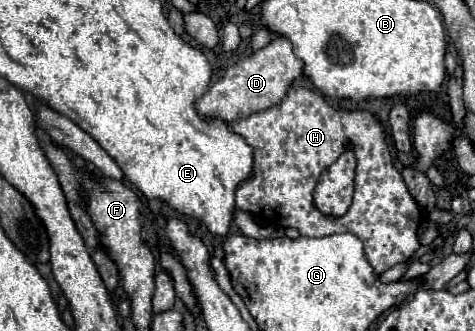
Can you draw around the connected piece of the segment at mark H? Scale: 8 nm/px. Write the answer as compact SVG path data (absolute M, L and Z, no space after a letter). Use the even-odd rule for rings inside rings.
M292 86L282 102L278 102L276 106L272 106L264 112L258 112L244 120L234 122L230 126L230 130L234 134L242 136L246 140L246 144L254 150L252 174L236 190L236 208L240 208L252 216L254 216L254 210L258 210L258 214L262 214L268 222L274 220L274 224L278 224L278 226L296 228L302 236L330 236L330 234L340 234L340 232L352 232L354 236L358 236L364 242L366 258L372 264L374 272L378 272L378 274L386 272L394 264L406 262L420 248L418 238L416 238L416 230L418 230L418 224L422 218L420 208L414 202L414 198L410 196L408 188L404 186L400 172L394 168L392 154L390 154L386 138L384 138L384 130L370 112L364 112L364 110L340 112L340 110L334 110L332 106L328 106L320 92L304 88L304 86ZM348 142L352 144L352 148L356 152L356 160L358 160L358 164L356 164L356 196L354 196L350 210L346 212L346 216L324 218L312 202L312 192L314 192L316 180L322 174L322 170L328 168L330 164L334 164L334 160L342 154L342 150Z

